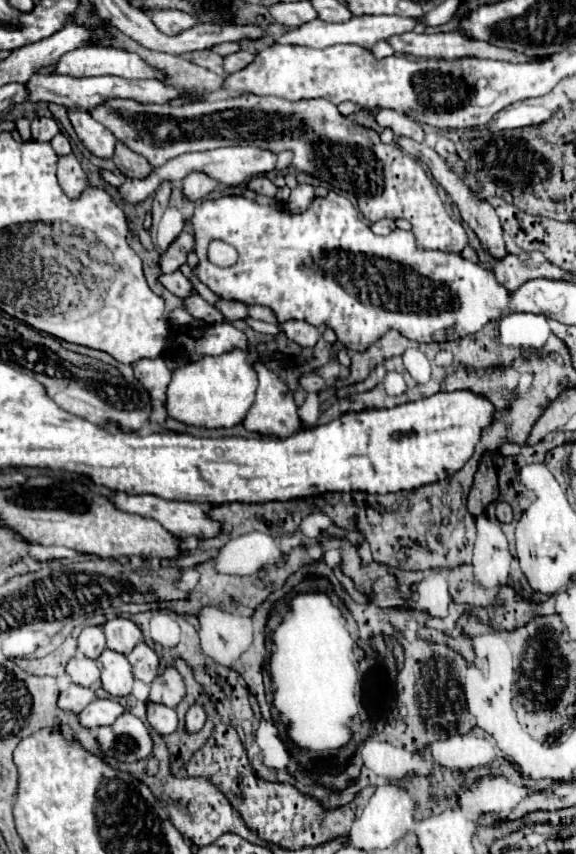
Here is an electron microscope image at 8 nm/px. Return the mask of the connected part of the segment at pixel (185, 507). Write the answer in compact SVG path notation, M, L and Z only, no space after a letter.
M115 492L113 496L113 504L123 510L123 512L131 512L131 514L139 514L143 518L153 518L157 520L167 532L171 532L173 536L195 536L195 538L209 538L209 536L215 536L219 534L221 530L221 524L211 520L207 516L207 512L203 510L201 504L195 504L195 502L175 502L175 500L163 500L159 496L153 496L153 494L139 494L139 496L127 496L123 492Z

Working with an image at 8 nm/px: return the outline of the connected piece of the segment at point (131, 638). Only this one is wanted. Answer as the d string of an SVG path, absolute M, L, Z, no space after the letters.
M113 618L105 622L105 636L107 636L107 648L121 652L125 656L143 640L143 632L129 618Z

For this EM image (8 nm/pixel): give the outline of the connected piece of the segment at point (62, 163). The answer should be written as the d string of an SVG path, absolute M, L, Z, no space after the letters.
M73 154L59 158L57 178L59 178L63 192L69 198L77 198L81 194L81 190L87 186L87 176L85 176L79 160Z

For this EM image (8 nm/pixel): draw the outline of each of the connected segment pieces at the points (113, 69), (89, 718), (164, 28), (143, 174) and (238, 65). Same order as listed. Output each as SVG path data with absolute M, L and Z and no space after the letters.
M87 46L63 54L57 64L59 74L67 76L123 76L123 78L157 78L165 80L165 72L147 64L139 54L119 46Z
M93 700L81 714L79 720L85 728L89 730L97 730L101 726L109 726L113 724L127 708L123 704L119 704L117 700Z
M163 10L163 12L147 12L147 16L151 16L151 22L167 36L175 36L191 26L195 26L195 18L189 16L187 12L179 12L179 10Z
M117 142L115 154L113 154L115 166L127 176L127 178L147 178L153 170L153 166L147 162L147 158L139 156L137 152L131 152L125 144Z
M239 50L239 52L233 52L229 56L223 56L223 68L227 68L227 74L231 74L231 72L237 72L237 70L245 68L251 60L253 60L253 54L249 54L245 50Z

